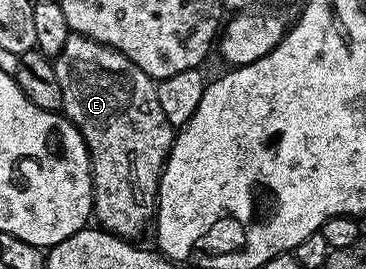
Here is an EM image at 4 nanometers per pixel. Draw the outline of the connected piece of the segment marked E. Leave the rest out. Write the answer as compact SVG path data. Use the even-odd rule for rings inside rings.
M71 35L68 43L64 43L64 49L60 51L60 55L53 58L53 62L56 79L60 83L60 91L62 92L61 112L82 132L82 138L86 140L86 146L90 152L90 174L94 184L93 216L96 218L97 224L106 232L114 233L123 239L138 239L134 237L140 236L145 231L146 224L149 221L151 224L152 218L155 216L158 203L158 180L162 177L162 168L166 166L166 157L170 154L170 148L174 146L176 136L175 126L170 125L168 119L164 119L164 110L160 107L157 84L153 77L149 77L147 73L140 71L140 67L136 67L136 63L132 63L132 59L128 59L123 53L112 47L102 45L100 42L87 37Z

